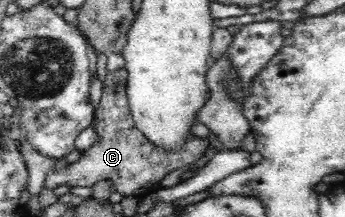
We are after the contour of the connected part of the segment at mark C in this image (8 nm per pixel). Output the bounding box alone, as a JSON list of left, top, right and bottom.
[44,67,211,199]

